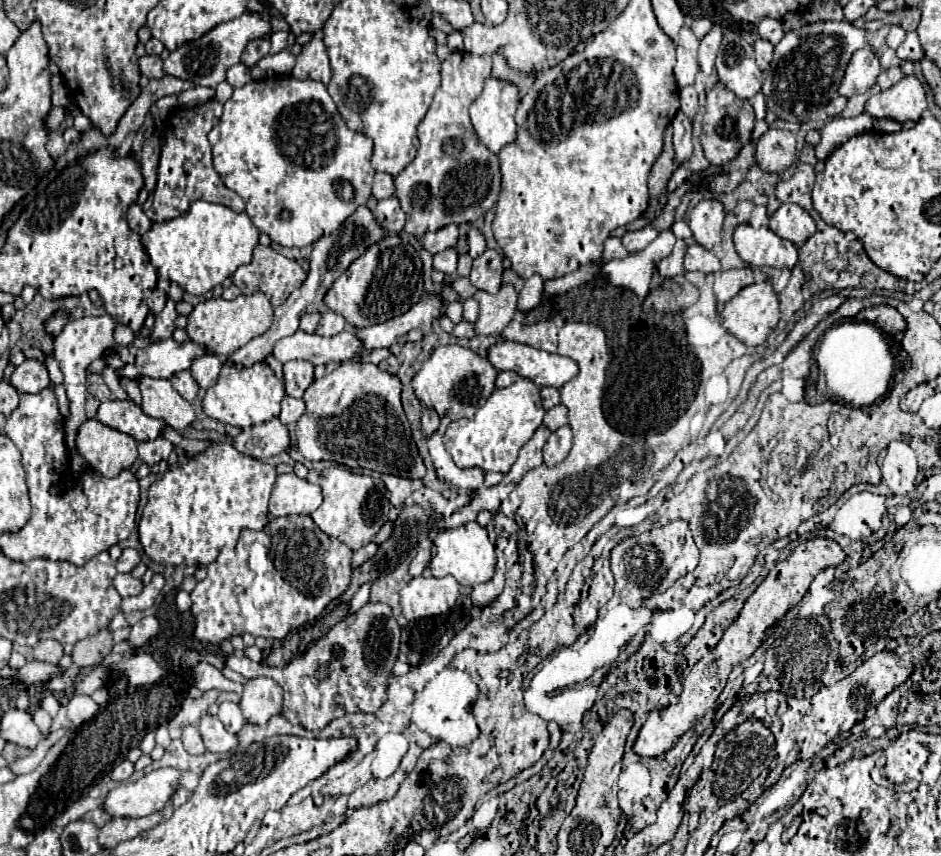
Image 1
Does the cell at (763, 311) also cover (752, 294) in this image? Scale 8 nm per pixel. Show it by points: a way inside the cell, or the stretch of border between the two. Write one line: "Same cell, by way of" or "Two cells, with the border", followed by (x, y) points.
Same cell, by way of (764, 301)

